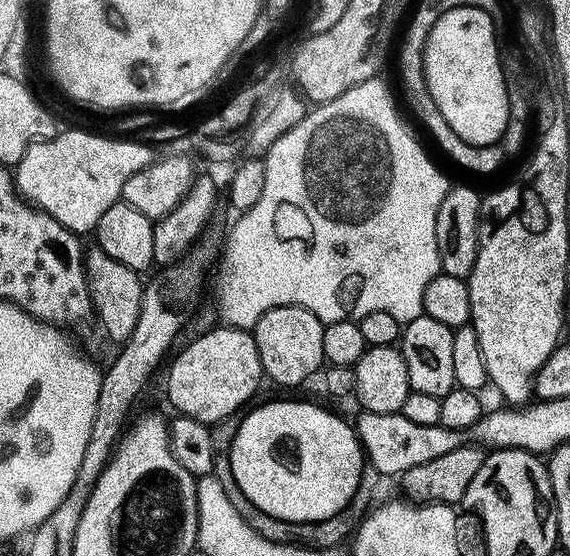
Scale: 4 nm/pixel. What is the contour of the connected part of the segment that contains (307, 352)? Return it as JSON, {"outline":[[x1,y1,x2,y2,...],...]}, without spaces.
{"outline":[[296,305,268,309,252,327,260,354,263,373,275,385,293,388,319,371,323,363,323,328,325,323,307,309]]}

